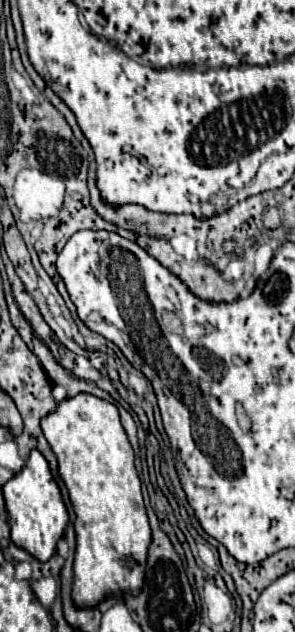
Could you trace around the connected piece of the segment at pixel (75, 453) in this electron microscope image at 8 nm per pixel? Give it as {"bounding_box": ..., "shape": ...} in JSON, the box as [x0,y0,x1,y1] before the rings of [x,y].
{"bounding_box":[42,393,150,609],"shape":[[[82,393],[58,403],[56,411],[42,419],[42,431],[58,459],[58,473],[76,513],[74,605],[90,609],[106,597],[138,593],[150,547],[150,523],[134,467],[134,449],[120,423],[118,409]]]}

